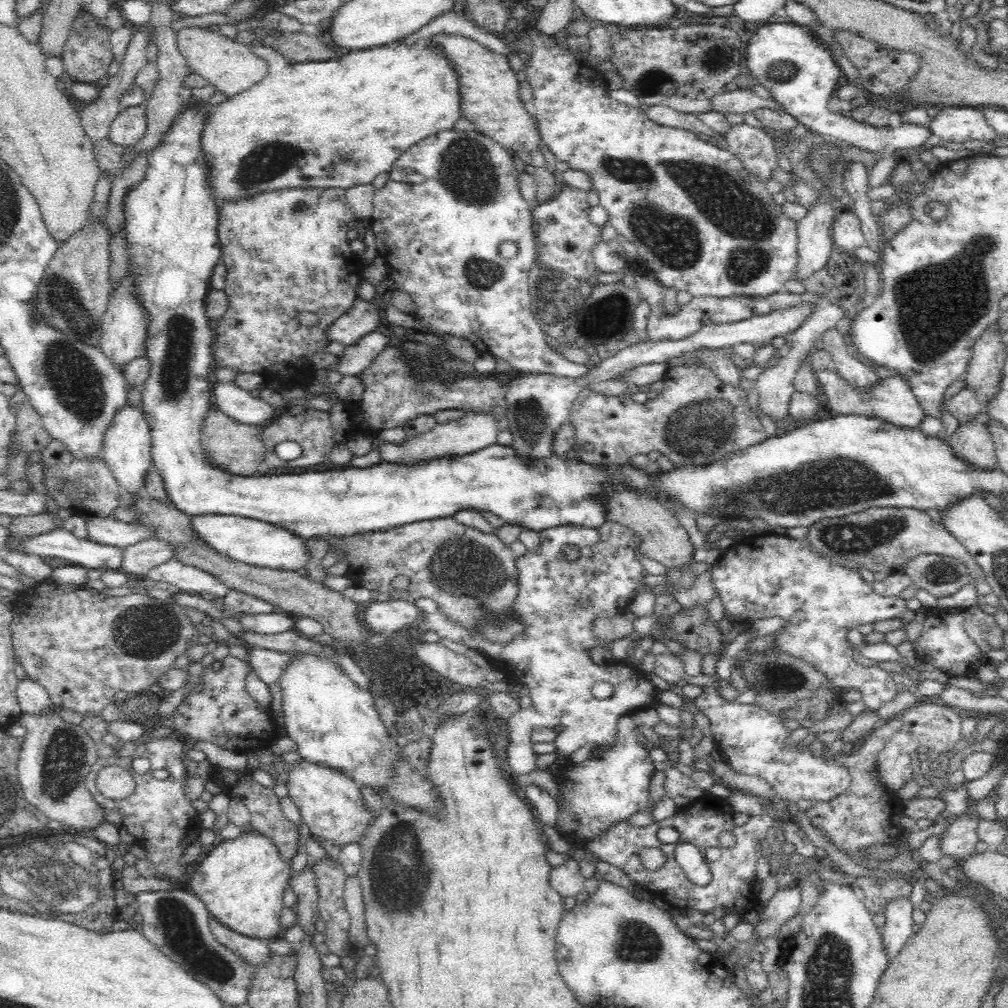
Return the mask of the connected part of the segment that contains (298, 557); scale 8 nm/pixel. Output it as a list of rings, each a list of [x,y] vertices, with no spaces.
[[[196,515],[191,517],[193,530],[216,552],[259,567],[270,567],[283,571],[303,572],[309,560],[303,538],[297,534],[261,520],[236,515]]]

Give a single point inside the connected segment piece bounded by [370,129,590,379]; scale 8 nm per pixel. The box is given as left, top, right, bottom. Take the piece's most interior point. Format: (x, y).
(440, 238)

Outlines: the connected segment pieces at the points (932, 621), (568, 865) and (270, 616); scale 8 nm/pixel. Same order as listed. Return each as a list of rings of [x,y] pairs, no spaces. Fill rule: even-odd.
[[[936,607],[923,610],[923,612],[927,615],[927,621],[923,623],[918,640],[913,642],[918,660],[934,665],[950,677],[975,676],[978,667],[988,662],[988,659],[964,629],[964,615],[962,615],[964,610]]]
[[[572,858],[562,866],[551,867],[550,886],[564,898],[582,898],[585,892],[584,881],[585,876],[580,872],[577,861]]]
[[[278,610],[253,615],[240,613],[238,620],[246,631],[265,635],[286,632],[286,630],[292,629],[295,623],[288,614]]]

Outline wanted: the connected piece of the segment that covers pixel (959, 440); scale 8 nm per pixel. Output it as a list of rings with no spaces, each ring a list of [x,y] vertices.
[[[976,420],[960,423],[947,442],[956,455],[976,469],[998,469],[995,444],[984,424]]]

